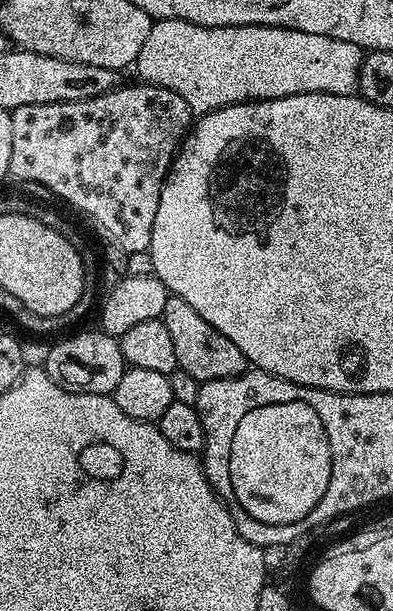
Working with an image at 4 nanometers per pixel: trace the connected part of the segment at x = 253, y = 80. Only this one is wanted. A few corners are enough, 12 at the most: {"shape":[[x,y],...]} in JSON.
{"shape":[[155,21],[136,71],[201,116],[353,94],[362,47]]}

